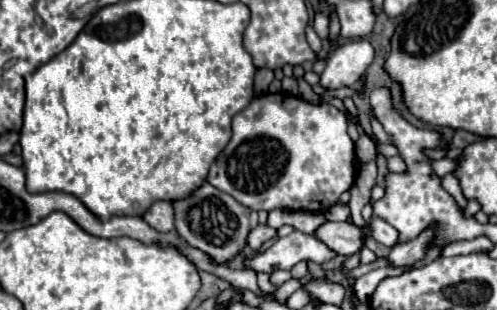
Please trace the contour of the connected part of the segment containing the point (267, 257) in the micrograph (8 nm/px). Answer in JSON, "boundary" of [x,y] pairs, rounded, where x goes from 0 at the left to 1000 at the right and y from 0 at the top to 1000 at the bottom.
{"boundary":[[[590,745],[586,758],[557,771],[557,784],[537,810],[525,810],[509,829],[493,829],[493,861],[517,881],[549,881],[557,868],[586,868],[602,842],[654,848],[666,842],[674,823],[678,816],[666,810],[654,784],[646,784],[638,765]]]}

